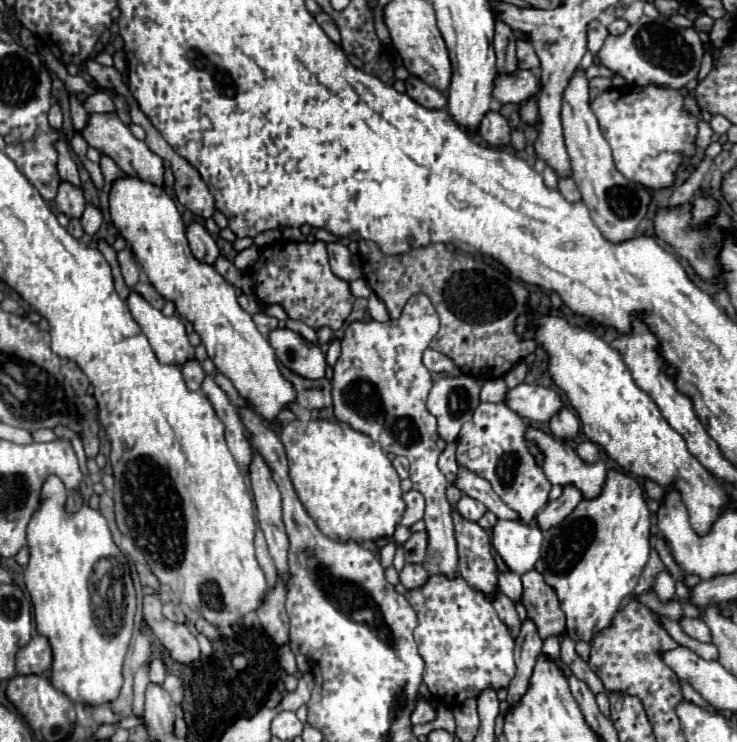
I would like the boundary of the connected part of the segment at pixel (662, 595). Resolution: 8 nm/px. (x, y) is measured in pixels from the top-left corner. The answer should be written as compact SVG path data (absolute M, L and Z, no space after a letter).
M663 570L655 576L653 592L657 594L657 598L661 602L671 602L675 598L675 580L671 578L671 574L667 570Z

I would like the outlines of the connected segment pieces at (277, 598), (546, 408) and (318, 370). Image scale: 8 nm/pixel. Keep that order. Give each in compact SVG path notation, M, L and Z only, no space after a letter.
M277 576L277 584L265 592L261 606L257 608L257 616L275 644L281 646L289 642L289 620L285 614L285 584L281 576Z
M519 384L507 392L505 404L521 418L547 422L561 408L561 398L551 388L543 388L539 384Z
M277 328L269 334L269 342L277 352L283 366L293 370L303 378L323 378L325 376L325 354L317 344L311 344L297 332L289 328Z

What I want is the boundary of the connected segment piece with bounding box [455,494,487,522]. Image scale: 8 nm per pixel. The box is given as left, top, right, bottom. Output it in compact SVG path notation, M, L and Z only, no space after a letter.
M461 496L459 498L459 502L455 504L455 510L465 518L465 520L473 520L473 522L477 522L483 514L485 514L485 506L481 504L481 502L477 502L477 500L473 500L473 498L469 498L469 496Z

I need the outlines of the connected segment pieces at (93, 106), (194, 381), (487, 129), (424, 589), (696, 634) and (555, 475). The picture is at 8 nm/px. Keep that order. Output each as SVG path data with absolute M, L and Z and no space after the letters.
M99 90L97 94L93 94L93 96L87 98L85 110L87 112L115 112L115 102L109 96L109 92Z
M193 358L193 360L187 360L187 362L181 366L181 370L183 370L183 378L185 378L185 382L187 382L187 388L189 388L189 390L199 390L199 388L201 388L201 382L203 382L203 378L205 378L205 372L203 372L201 364Z
M487 112L479 124L479 134L491 146L509 146L511 144L511 128L507 120L499 112Z
M437 574L429 576L421 588L409 590L405 598L419 616L415 640L425 660L423 682L431 696L455 708L467 698L479 696L481 690L501 690L509 686L515 676L513 638L485 594L473 590L461 576L445 578Z
M681 616L679 624L683 628L683 632L699 642L711 642L711 630L707 628L707 624L699 618L689 618L689 616Z
M527 428L525 438L529 442L535 442L543 450L543 454L545 454L543 470L545 470L545 476L549 478L551 484L559 484L559 486L573 484L575 488L581 490L585 500L593 500L593 498L597 498L601 494L601 490L605 486L605 478L607 478L607 468L605 468L603 462L585 462L585 460L581 460L571 446L567 446L567 444L555 440L551 434L535 430L535 428Z

